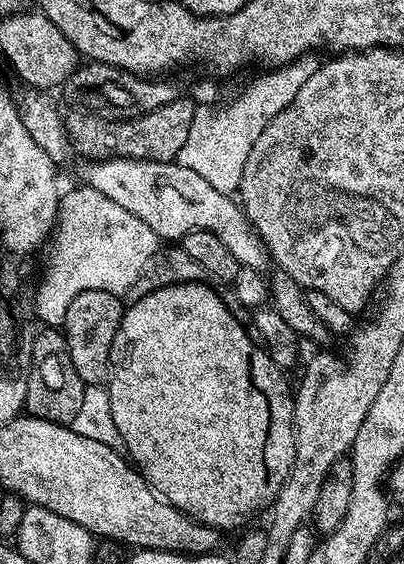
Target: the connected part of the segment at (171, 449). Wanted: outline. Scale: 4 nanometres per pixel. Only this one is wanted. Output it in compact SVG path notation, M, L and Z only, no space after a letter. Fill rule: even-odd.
M202 280L202 281L195 281L195 282L179 282L179 283L173 283L173 284L171 284L171 285L170 285L170 286L165 286L165 287L157 287L157 289L156 289L156 290L153 290L153 291L151 291L151 292L149 292L149 294L148 294L148 295L147 295L147 296L144 296L144 297L142 297L142 298L141 298L141 300L138 300L138 301L137 301L137 303L135 303L135 304L133 304L133 305L132 305L132 306L128 306L128 307L126 307L126 309L124 309L124 311L123 311L123 319L122 319L122 320L121 320L121 324L120 324L120 325L119 325L119 327L118 327L118 328L117 328L117 336L116 336L116 337L115 337L115 339L114 339L114 340L113 340L113 344L112 344L112 345L111 345L111 360L112 360L112 363L113 363L113 365L112 365L112 366L111 366L111 381L110 381L110 383L109 383L109 385L108 385L108 386L107 386L107 391L108 391L108 392L109 392L109 404L113 404L113 420L114 420L114 422L115 422L115 423L117 423L117 432L121 432L121 440L122 440L122 441L123 441L123 450L124 450L124 451L125 451L125 454L126 454L126 457L127 457L127 458L128 458L128 459L130 459L130 461L131 461L131 462L132 462L132 463L133 463L133 465L134 465L134 467L135 467L135 469L136 469L136 470L138 470L138 472L139 472L139 474L140 474L140 476L141 476L141 477L143 477L143 478L145 478L145 479L146 479L146 480L147 480L147 483L149 483L149 484L150 484L150 485L151 485L151 489L152 489L152 490L154 490L154 491L155 491L155 493L156 493L156 494L158 494L158 495L159 495L159 497L161 497L161 498L163 498L163 499L165 499L165 500L166 500L166 502L168 502L168 503L169 503L169 505L171 505L171 506L176 506L176 508L178 508L178 510L180 510L180 511L181 511L181 513L183 513L183 514L185 514L185 515L187 515L187 517L189 517L189 518L193 518L193 519L195 519L195 521L197 521L197 522L203 522L203 523L204 523L204 524L205 524L205 525L207 525L207 526L211 526L211 527L213 527L213 529L215 529L215 530L217 530L217 531L220 531L220 532L226 532L226 530L235 530L235 529L237 529L237 528L238 528L238 526L241 526L241 527L240 527L240 528L243 528L243 527L246 527L246 526L247 526L247 525L248 525L248 523L246 523L246 522L247 522L247 521L249 521L249 520L250 520L250 518L251 518L251 517L253 517L253 516L254 516L254 514L255 514L255 513L257 513L257 512L258 512L258 510L259 510L259 509L261 509L261 508L262 508L262 506L264 506L264 508L267 508L267 507L270 507L270 506L271 506L271 505L272 505L272 503L274 503L274 500L275 500L275 497L277 497L277 495L278 495L278 494L279 494L279 490L280 490L280 489L281 489L281 488L282 488L282 487L283 487L283 481L284 481L284 480L285 480L285 479L287 479L287 477L288 477L288 476L289 476L289 472L290 472L290 471L291 471L291 465L292 465L292 464L293 464L293 456L294 456L294 455L295 455L295 428L294 428L294 425L293 425L293 394L292 394L292 391L291 391L291 390L290 390L290 389L289 389L289 390L288 390L288 391L287 391L287 382L286 382L286 380L285 380L285 379L283 379L283 374L284 374L284 371L283 371L283 370L282 370L282 369L280 369L280 367L278 367L278 366L276 366L276 365L275 365L275 362L274 362L274 360L272 360L272 358L271 358L271 355L270 355L270 353L268 353L268 351L267 351L267 350L266 350L266 349L264 349L264 347L263 347L263 346L262 346L262 345L260 345L260 343L259 343L259 342L258 342L258 341L256 341L256 339L255 339L255 338L254 338L254 337L252 337L252 335L251 335L251 334L250 334L250 333L249 333L249 330L248 330L248 334L249 334L249 335L247 335L247 330L246 330L246 328L245 328L245 327L243 327L243 326L242 326L242 324L241 324L241 323L239 323L239 322L238 322L238 320L237 320L237 319L235 319L235 318L234 318L234 316L233 316L233 315L231 315L231 310L230 310L230 308L229 308L229 307L227 307L227 306L226 306L226 304L225 304L225 303L223 303L223 298L222 298L222 296L221 296L221 295L219 295L219 294L218 294L218 292L217 292L217 291L215 291L215 290L214 290L214 288L215 288L215 289L216 289L216 287L215 287L215 286L214 286L214 285L211 285L211 286L212 286L212 287L211 287L211 286L206 286L206 285L207 285L207 284L208 284L208 283L207 283L207 282L206 282L206 281L203 281L203 280Z

